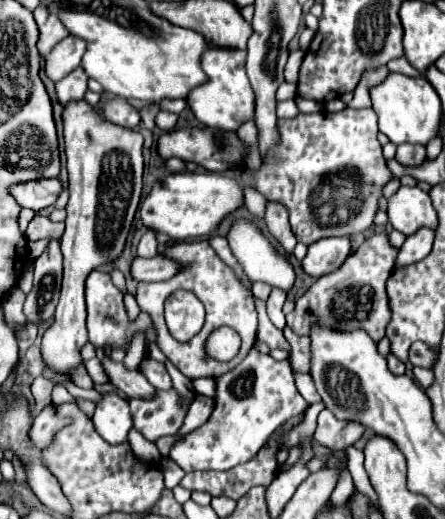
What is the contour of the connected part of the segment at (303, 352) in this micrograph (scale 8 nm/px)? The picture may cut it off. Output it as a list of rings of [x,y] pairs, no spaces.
[[[290,327],[284,329],[284,337],[292,347],[290,357],[288,357],[288,361],[292,365],[292,371],[308,373],[310,371],[310,339],[296,335]]]

